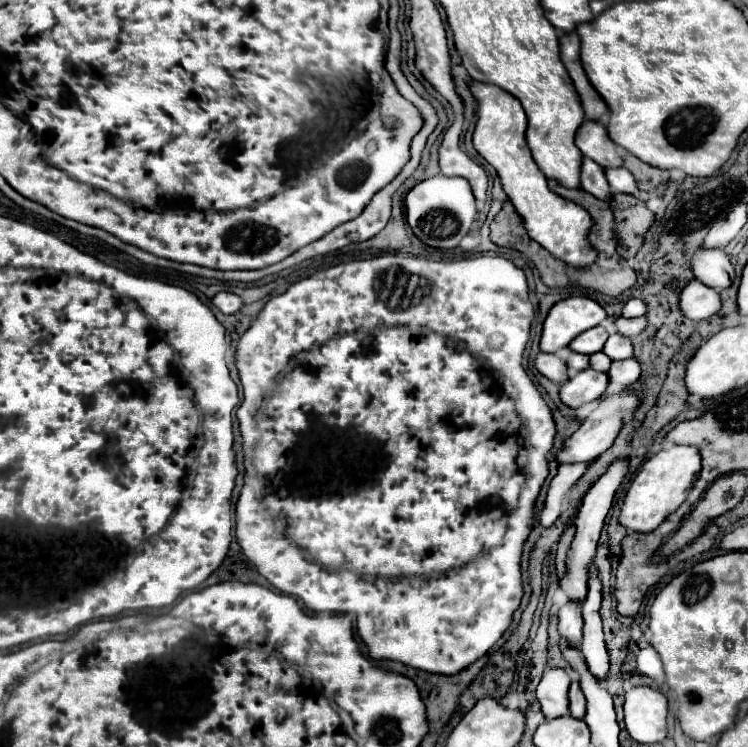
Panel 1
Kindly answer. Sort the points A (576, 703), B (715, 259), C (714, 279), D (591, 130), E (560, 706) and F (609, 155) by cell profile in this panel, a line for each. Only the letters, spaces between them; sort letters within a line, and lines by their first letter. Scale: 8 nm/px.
A
B C
D F
E

